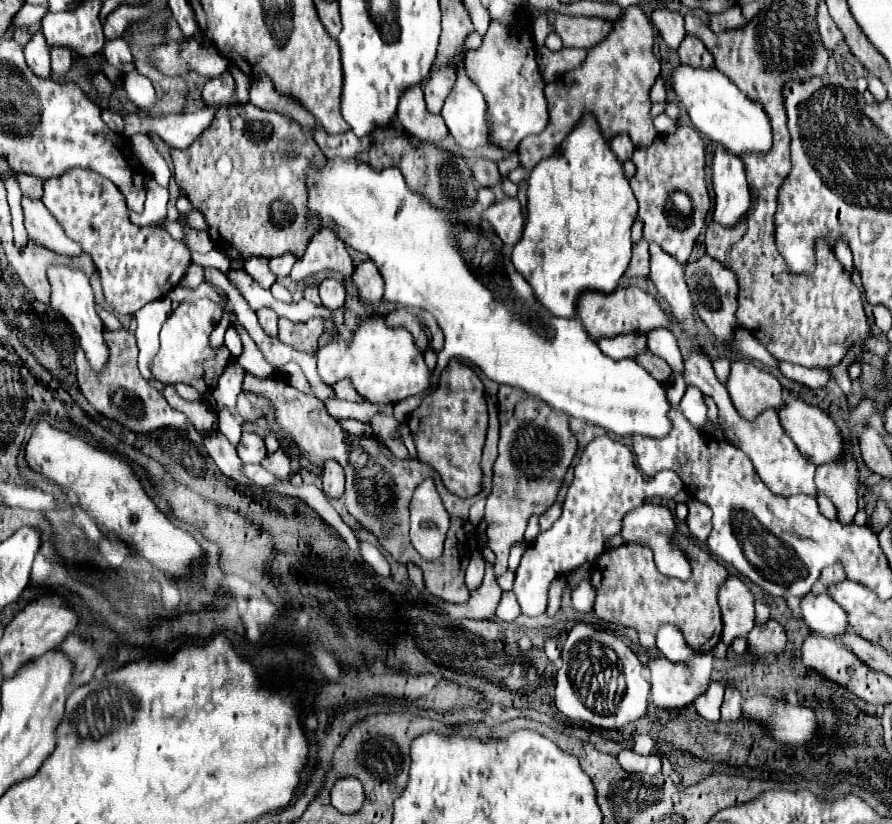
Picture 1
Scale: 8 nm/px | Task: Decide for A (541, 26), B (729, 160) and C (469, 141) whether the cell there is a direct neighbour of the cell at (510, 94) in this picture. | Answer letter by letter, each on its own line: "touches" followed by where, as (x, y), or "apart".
A: touches (533, 33)
B: apart
C: touches (486, 105)

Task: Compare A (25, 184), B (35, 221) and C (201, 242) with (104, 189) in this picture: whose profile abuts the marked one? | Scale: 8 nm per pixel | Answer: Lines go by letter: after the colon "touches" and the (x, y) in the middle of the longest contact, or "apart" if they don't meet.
A: touches (42, 189)
B: touches (60, 226)
C: touches (186, 245)

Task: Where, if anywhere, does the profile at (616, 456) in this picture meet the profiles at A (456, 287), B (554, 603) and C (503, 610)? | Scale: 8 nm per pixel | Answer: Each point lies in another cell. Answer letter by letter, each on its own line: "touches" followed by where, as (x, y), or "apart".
A: touches (612, 435)
B: touches (549, 588)
C: touches (517, 601)

